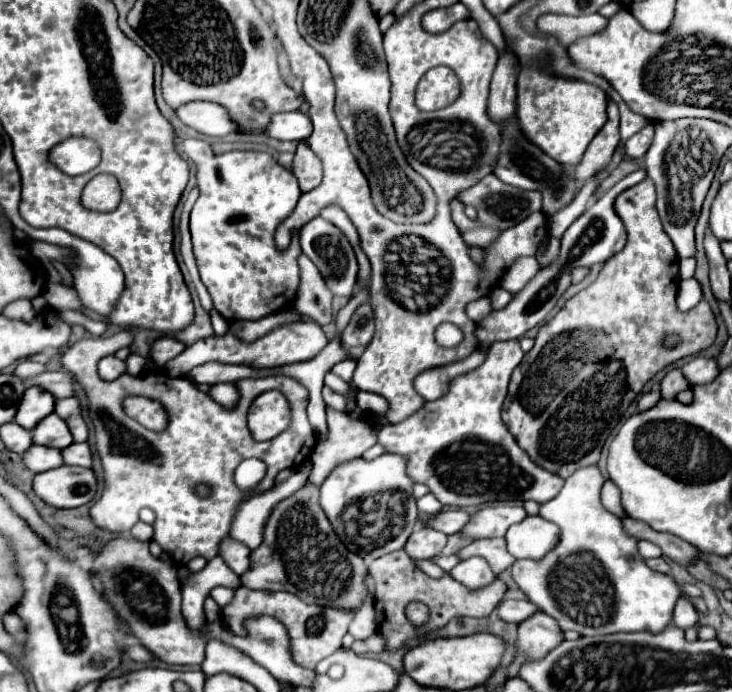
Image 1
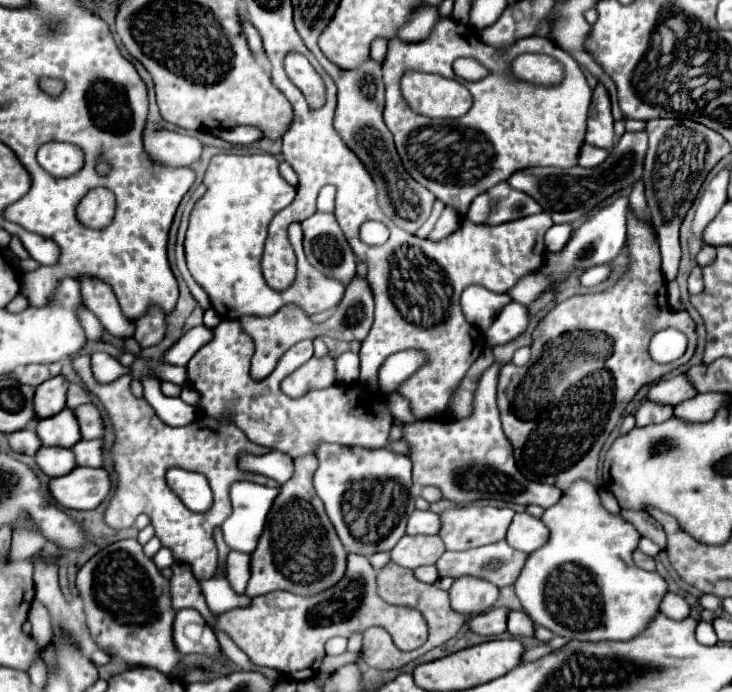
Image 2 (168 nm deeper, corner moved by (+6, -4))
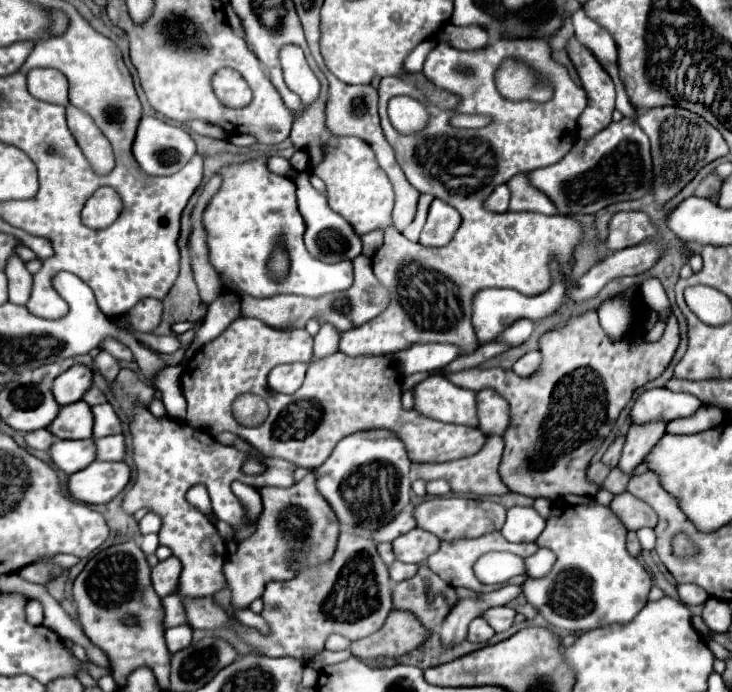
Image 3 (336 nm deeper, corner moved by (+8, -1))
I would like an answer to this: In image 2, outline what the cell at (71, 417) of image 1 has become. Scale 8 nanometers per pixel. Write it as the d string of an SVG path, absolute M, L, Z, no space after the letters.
M84 403L84 405L78 405L74 411L74 417L78 419L80 423L80 429L82 429L82 439L98 439L98 435L102 435L104 427L102 427L102 419L100 419L100 413L98 409L92 405L92 403Z

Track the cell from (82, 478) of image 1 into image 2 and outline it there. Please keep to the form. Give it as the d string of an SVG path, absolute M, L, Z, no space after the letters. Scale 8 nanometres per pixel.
M76 467L68 475L50 479L48 491L54 501L66 509L94 509L110 491L108 471Z

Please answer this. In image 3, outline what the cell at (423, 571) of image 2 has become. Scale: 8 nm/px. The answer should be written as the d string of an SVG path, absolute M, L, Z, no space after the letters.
M396 560L390 566L390 578L392 578L392 582L400 582L400 580L406 580L406 578L414 576L416 570L418 570L418 564L404 564L404 562Z

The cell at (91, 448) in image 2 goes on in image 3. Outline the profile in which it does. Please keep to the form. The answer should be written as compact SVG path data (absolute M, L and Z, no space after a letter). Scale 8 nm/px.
M106 436L106 438L98 438L96 440L98 446L98 460L124 460L126 456L126 444L124 444L124 436Z

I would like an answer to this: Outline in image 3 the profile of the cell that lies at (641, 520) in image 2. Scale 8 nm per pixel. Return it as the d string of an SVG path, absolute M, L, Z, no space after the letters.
M622 492L614 496L614 500L610 502L610 508L618 516L618 520L626 526L626 530L656 526L656 512L642 500L636 500L636 496L632 496L630 492Z

